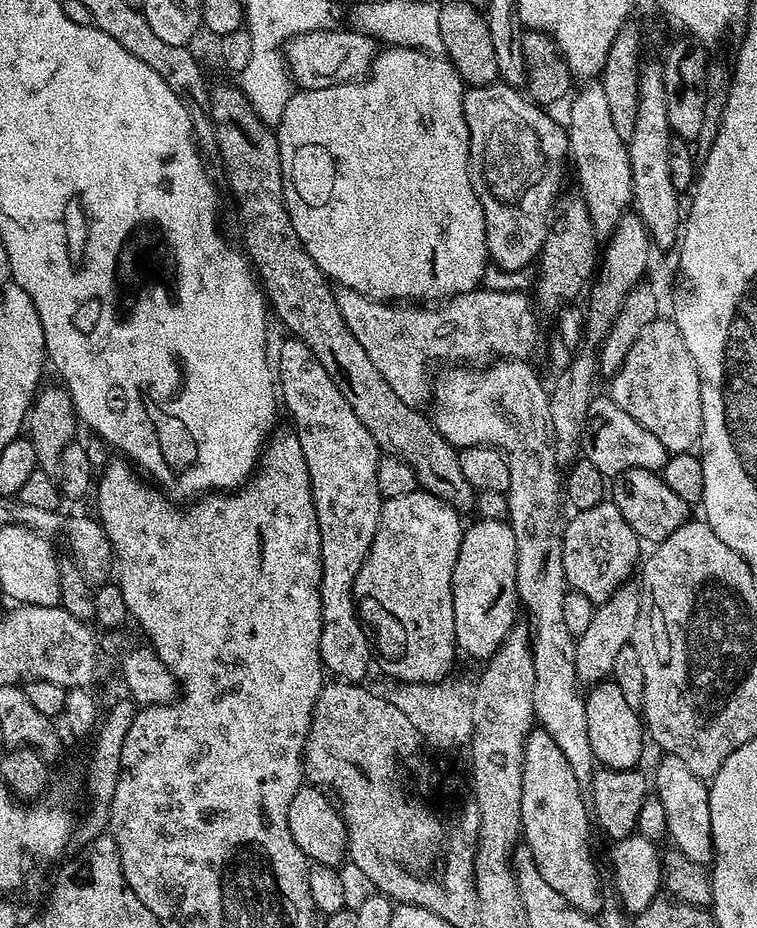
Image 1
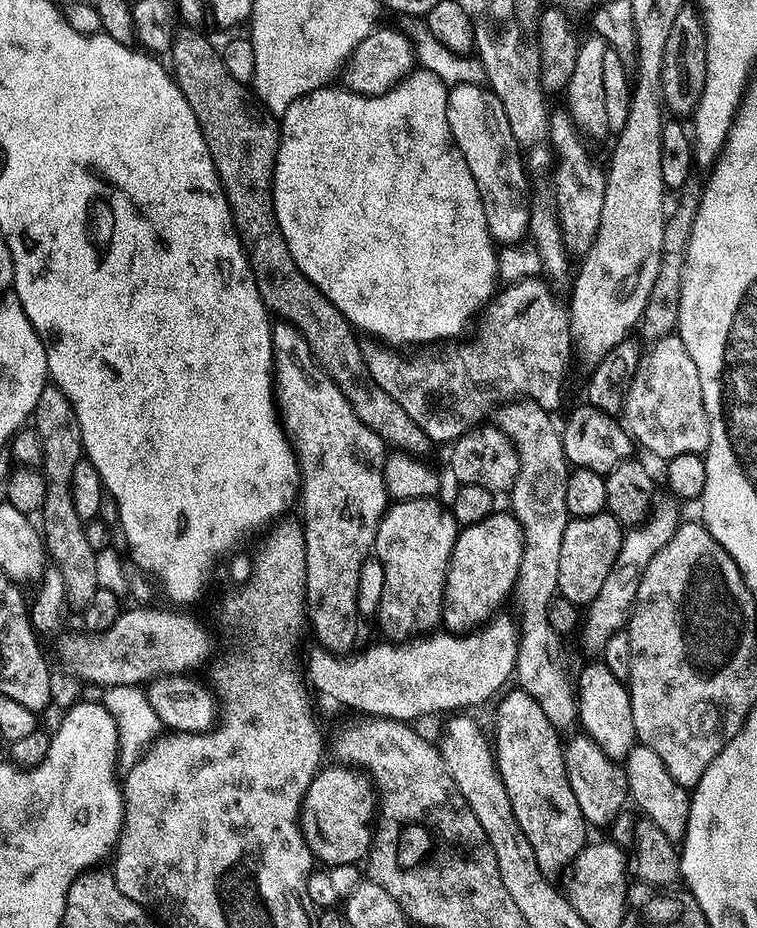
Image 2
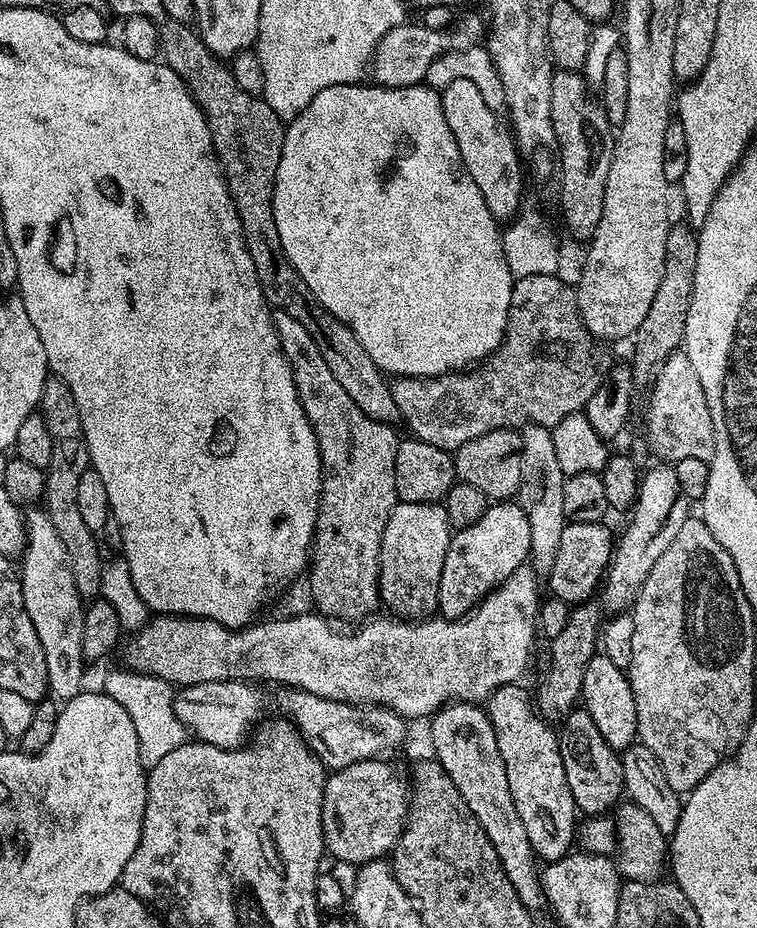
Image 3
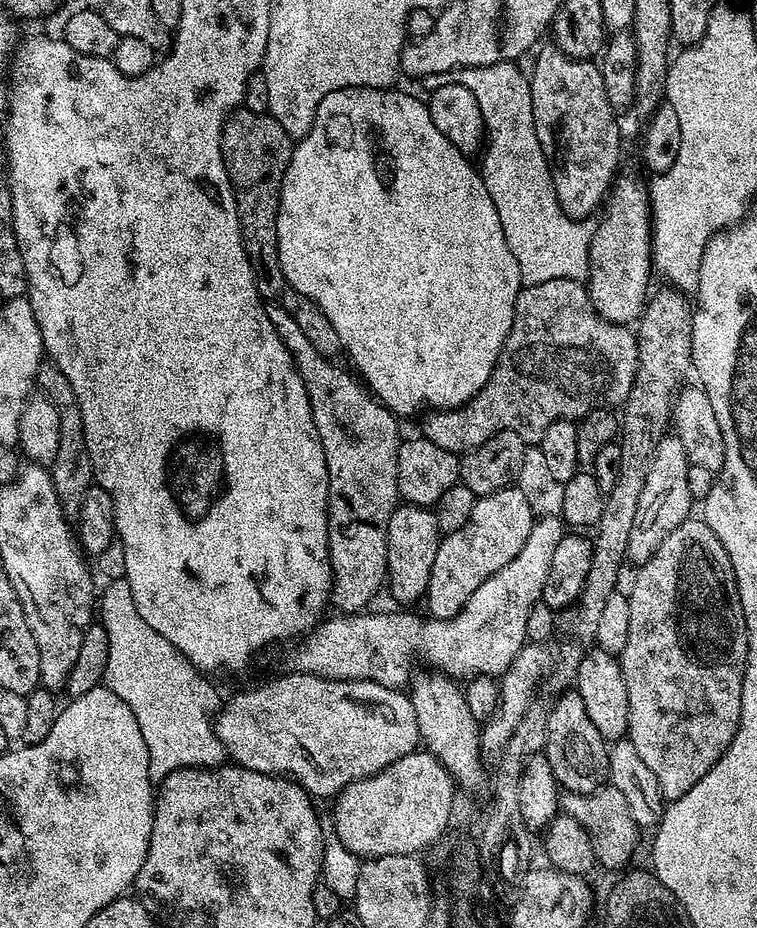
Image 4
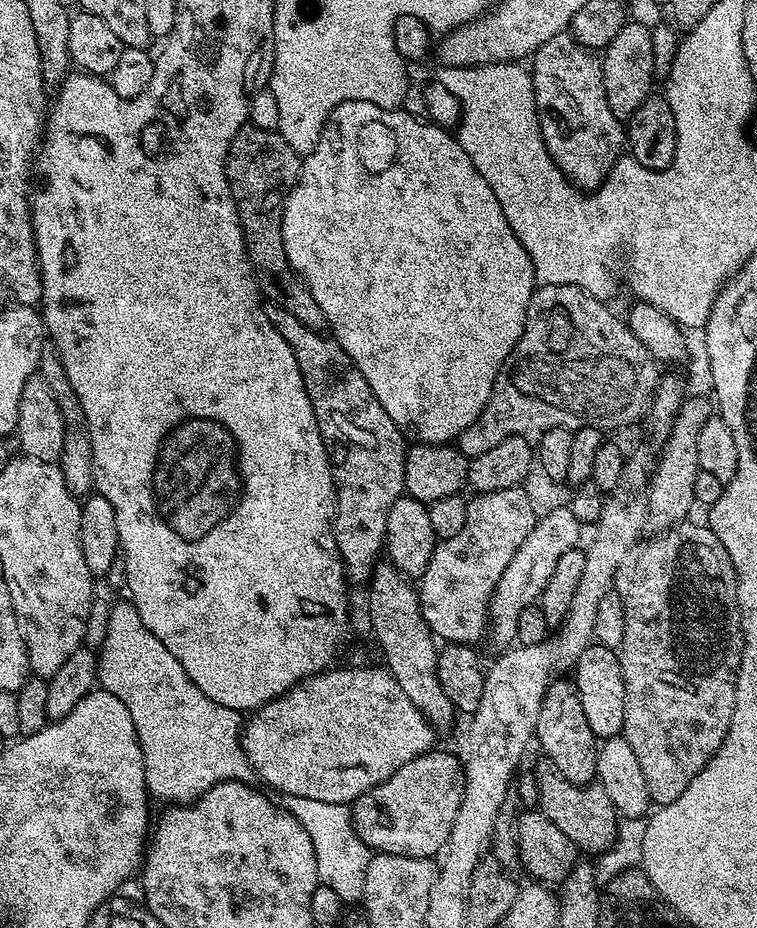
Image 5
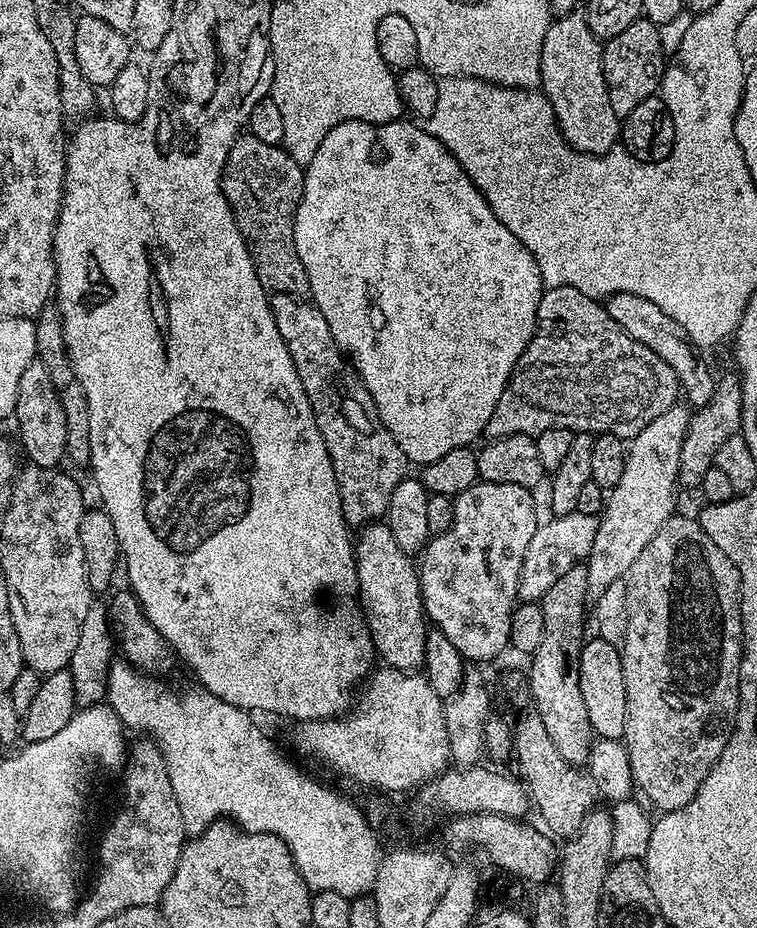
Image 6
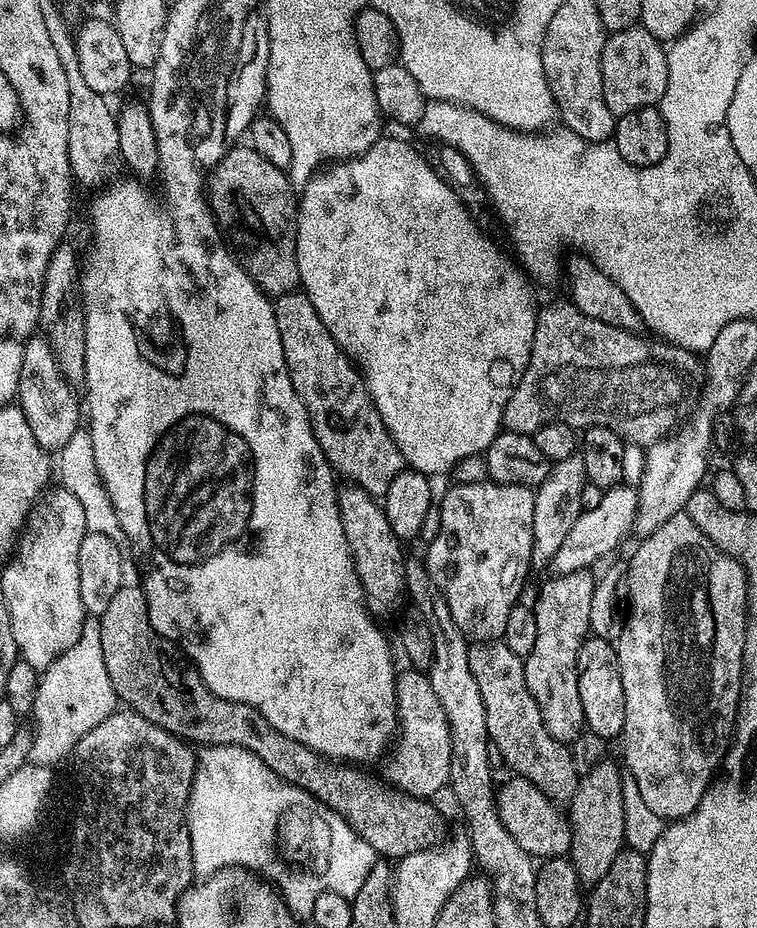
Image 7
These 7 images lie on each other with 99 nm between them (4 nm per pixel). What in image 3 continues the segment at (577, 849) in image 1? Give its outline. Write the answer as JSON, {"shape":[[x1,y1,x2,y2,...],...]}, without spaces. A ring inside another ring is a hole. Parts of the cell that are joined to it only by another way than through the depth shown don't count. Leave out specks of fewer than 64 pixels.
{"shape":[[519,683,507,684,488,695,488,720,498,738,498,750,506,766,506,782,510,782,510,798,514,798,514,810,518,810,518,818,522,818,522,826,526,826,526,838,530,838,533,852,544,862,563,860,573,851,577,839,578,809,574,794,570,794,570,782,566,782,566,766,562,766,557,729,536,711,530,703,529,693,527,696,520,687]]}

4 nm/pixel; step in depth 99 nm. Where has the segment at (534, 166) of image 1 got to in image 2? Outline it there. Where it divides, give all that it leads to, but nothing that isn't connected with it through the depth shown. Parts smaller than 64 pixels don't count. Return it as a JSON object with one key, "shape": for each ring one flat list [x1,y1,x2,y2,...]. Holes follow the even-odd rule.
{"shape":[[453,84,448,89,446,122,450,122,452,137,466,158,466,166,470,166,470,174,474,174,474,182,486,210,486,226,493,241,500,246,512,246,520,242,520,239,524,240,528,236,529,201,526,193,530,188,530,176,522,159,522,149,516,145,514,134,510,134,510,122,506,122,506,110,502,110,502,102,498,102,496,95,487,87]]}

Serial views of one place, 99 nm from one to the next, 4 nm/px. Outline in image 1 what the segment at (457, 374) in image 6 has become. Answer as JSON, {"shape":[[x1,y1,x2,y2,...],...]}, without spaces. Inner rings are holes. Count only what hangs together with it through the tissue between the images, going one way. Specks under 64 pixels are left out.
{"shape":[[397,46,385,47,377,55,372,61,372,71,366,78,318,90,306,88,293,91,286,102,286,110,282,110,279,124,274,128,282,162,284,204,302,246,310,254,310,258,314,258,314,262,324,271,329,281,342,288,358,290,362,295,371,296,381,302,440,302,445,298,458,296,461,292,475,292,481,287,490,257,486,242,486,218,482,214,482,202,478,202,478,194,472,185,468,165,470,134,464,117,465,91,464,81,451,61,443,55]]}

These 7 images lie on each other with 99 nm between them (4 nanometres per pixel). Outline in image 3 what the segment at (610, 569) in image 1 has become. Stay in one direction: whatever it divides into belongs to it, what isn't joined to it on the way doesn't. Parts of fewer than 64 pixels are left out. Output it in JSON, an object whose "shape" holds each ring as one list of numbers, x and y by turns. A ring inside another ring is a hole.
{"shape":[[604,522,565,523,562,538,558,538,558,554,554,554,554,566,546,573,546,588,551,595,570,606,593,599,607,573,614,551,614,532,612,536,606,525]]}

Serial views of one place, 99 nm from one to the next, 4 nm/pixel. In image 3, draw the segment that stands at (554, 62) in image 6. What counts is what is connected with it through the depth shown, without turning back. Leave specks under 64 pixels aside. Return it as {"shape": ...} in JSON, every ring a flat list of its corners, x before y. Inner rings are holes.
{"shape":[[553,71,550,86,550,118,556,135,556,151,558,153,558,201,560,212,564,215,564,224,568,232,576,240,591,241,598,230,598,222,602,222,602,198,606,198,606,174,610,174,610,158,614,139,613,125,608,123,603,103,588,87,580,72]]}

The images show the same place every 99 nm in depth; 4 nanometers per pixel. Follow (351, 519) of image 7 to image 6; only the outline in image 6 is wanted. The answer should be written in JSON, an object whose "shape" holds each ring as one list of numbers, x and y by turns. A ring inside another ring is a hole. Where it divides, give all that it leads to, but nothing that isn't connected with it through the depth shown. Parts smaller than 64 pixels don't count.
{"shape":[[373,522,359,529,360,541,354,544,356,558,356,583,358,585,358,604,366,621,366,632,370,644,376,647,378,655,389,668,407,669,408,656,423,657,426,639,426,617,424,614,424,599,420,593,420,573,415,563,411,564,409,553,403,552,394,542,394,534,390,534,387,523]]}

